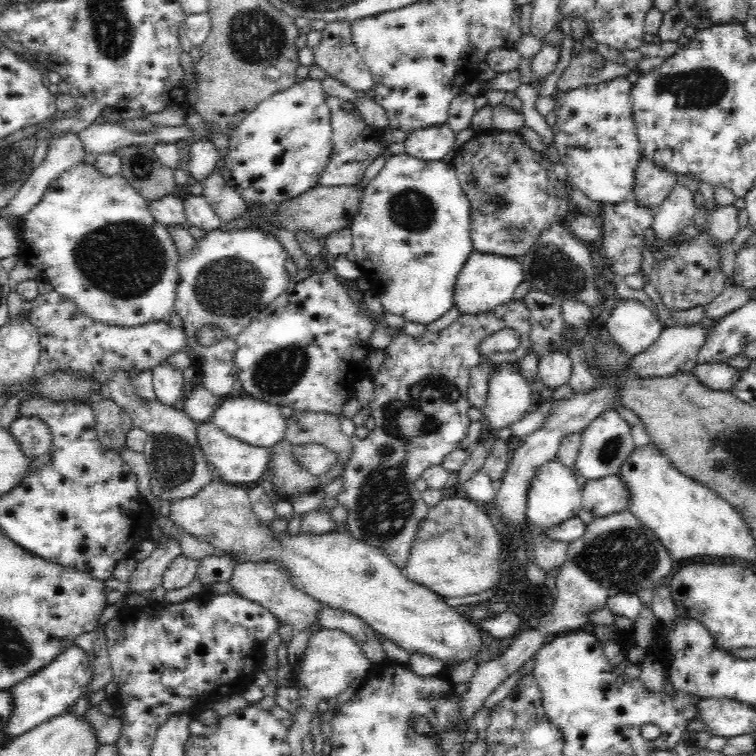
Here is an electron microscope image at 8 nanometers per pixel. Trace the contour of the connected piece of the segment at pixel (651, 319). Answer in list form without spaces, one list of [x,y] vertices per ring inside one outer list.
[[[624,299],[614,304],[606,326],[630,356],[650,348],[663,331],[659,318],[635,299]]]

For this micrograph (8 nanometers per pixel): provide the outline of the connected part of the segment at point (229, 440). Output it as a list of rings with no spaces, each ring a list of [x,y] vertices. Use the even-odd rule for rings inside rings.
[[[210,419],[197,424],[196,443],[198,443],[198,447],[204,453],[204,457],[206,457],[209,464],[213,464],[216,467],[215,476],[220,481],[250,486],[252,483],[261,482],[262,478],[267,474],[270,460],[267,448],[255,447],[228,436],[219,428],[216,428]]]

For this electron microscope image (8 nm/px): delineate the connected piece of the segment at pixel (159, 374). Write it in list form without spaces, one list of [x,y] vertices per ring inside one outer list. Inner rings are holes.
[[[164,362],[152,369],[153,389],[156,400],[174,406],[183,395],[184,377],[181,371]]]

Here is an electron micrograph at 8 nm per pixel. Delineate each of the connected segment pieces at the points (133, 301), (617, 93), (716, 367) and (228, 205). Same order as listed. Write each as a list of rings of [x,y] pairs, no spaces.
[[[83,162],[66,169],[66,172],[62,172],[62,174],[60,174],[56,180],[53,180],[50,186],[44,190],[42,200],[40,200],[38,204],[34,204],[32,210],[26,212],[26,214],[20,218],[16,226],[16,231],[21,244],[18,256],[24,259],[26,264],[38,270],[40,279],[47,279],[58,294],[73,300],[91,319],[116,327],[137,327],[138,324],[162,321],[164,316],[172,312],[179,278],[177,264],[181,256],[178,254],[177,248],[174,247],[168,228],[153,219],[153,216],[150,215],[147,201],[140,196],[137,189],[122,175],[106,176],[98,172],[97,169],[94,168],[94,165],[85,164]]]
[[[625,77],[590,84],[561,92],[553,108],[557,121],[553,128],[552,144],[566,168],[567,180],[590,200],[599,203],[618,204],[633,194],[634,168],[641,159],[641,144],[637,140],[637,127],[633,119],[632,87],[633,84],[630,84]]]
[[[726,363],[697,364],[692,375],[697,377],[698,383],[709,389],[728,391],[734,382],[740,379],[740,369],[733,368]]]
[[[216,166],[206,179],[199,181],[203,189],[201,195],[223,222],[232,222],[245,214],[246,203],[238,192],[227,186],[221,172],[222,170]]]

